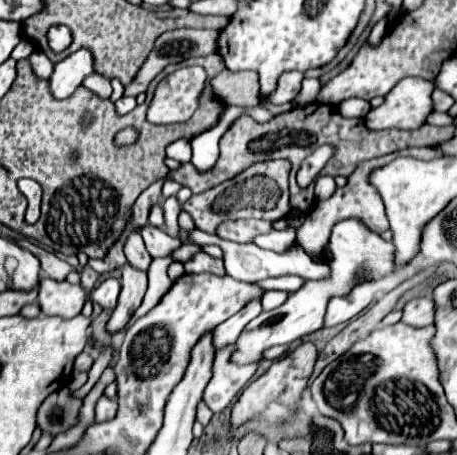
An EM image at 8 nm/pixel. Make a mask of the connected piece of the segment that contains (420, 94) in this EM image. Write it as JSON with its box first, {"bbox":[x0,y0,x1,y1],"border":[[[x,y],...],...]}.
{"bbox":[365,78,433,130],"border":[[[401,78],[401,82],[397,82],[397,86],[393,86],[393,90],[385,96],[385,102],[369,110],[365,124],[371,130],[419,128],[433,110],[431,92],[433,84],[423,78]]]}

